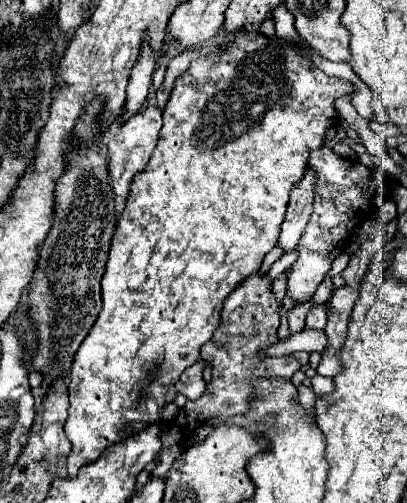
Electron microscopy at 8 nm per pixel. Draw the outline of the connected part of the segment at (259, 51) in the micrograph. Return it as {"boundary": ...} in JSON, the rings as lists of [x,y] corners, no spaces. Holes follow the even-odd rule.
{"boundary":[[[241,32],[237,34],[235,42],[231,42],[231,48],[225,50],[221,56],[203,56],[199,60],[193,60],[187,72],[183,72],[175,80],[173,96],[169,98],[169,104],[163,110],[163,128],[159,132],[159,142],[153,150],[153,156],[149,164],[145,166],[143,172],[139,172],[133,178],[131,190],[129,190],[129,200],[125,202],[125,208],[117,220],[117,230],[111,242],[111,252],[107,260],[107,272],[101,280],[103,288],[103,310],[93,324],[89,336],[83,340],[73,368],[71,368],[71,382],[69,382],[69,416],[65,422],[65,434],[71,442],[71,452],[67,458],[67,468],[69,476],[75,478],[79,468],[85,464],[91,464],[97,460],[105,448],[109,448],[115,442],[125,440],[127,436],[133,436],[141,432],[141,428],[149,428],[161,420],[159,410],[165,408],[165,404],[175,400],[175,382],[179,380],[181,372],[189,366],[193,366],[199,360],[199,350],[205,342],[211,340],[219,320],[221,320],[221,308],[223,300],[253,272],[261,268],[261,262],[267,252],[271,252],[277,244],[277,236],[281,232],[281,222],[285,218],[287,202],[289,202],[289,192],[293,186],[301,180],[307,162],[309,162],[309,152],[315,148],[323,146],[323,138],[329,126],[339,124],[337,120],[337,110],[335,110],[335,100],[343,94],[351,94],[353,84],[347,80],[339,78],[329,78],[323,74],[309,58],[299,50],[295,42],[283,40],[283,38],[267,38],[259,32]],[[151,396],[157,404],[155,410],[145,410],[145,400]]]}

